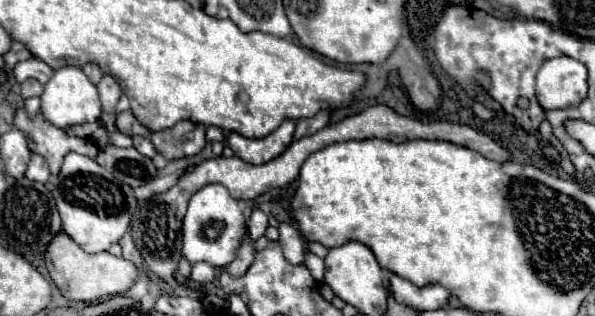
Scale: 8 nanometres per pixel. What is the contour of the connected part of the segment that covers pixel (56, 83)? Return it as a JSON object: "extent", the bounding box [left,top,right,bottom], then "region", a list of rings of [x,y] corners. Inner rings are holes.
{"extent":[40,66,102,128],"region":[[[76,66],[58,68],[54,72],[52,80],[48,80],[48,84],[44,86],[44,92],[42,92],[40,98],[42,98],[40,110],[44,112],[46,120],[50,120],[52,124],[56,124],[58,128],[66,128],[66,126],[72,126],[72,124],[96,122],[100,118],[100,114],[102,114],[100,98],[98,98],[98,88]]]}

